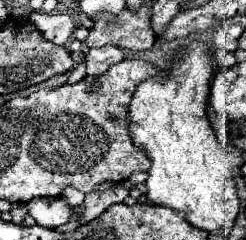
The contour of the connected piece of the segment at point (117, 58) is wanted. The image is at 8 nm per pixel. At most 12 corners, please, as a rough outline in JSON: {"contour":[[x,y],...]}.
{"contour":[[116,46],[90,48],[86,54],[88,74],[104,74],[124,60]]}

